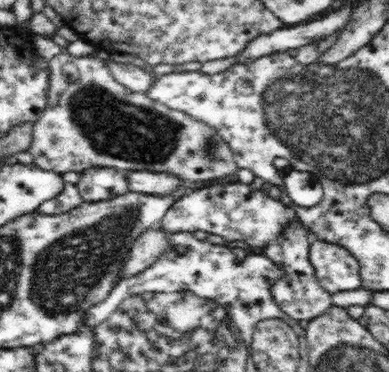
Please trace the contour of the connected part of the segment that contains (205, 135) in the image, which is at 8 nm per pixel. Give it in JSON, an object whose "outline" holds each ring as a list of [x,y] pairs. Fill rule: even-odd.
{"outline":[[[63,50],[48,64],[48,108],[39,114],[39,120],[33,124],[33,140],[28,149],[37,167],[59,175],[83,173],[92,167],[113,168],[121,172],[145,170],[175,175],[183,182],[205,182],[238,174],[240,169],[235,163],[233,151],[216,130],[188,114],[151,101],[145,93],[132,92],[119,84],[103,60],[94,55],[75,57]]]}

